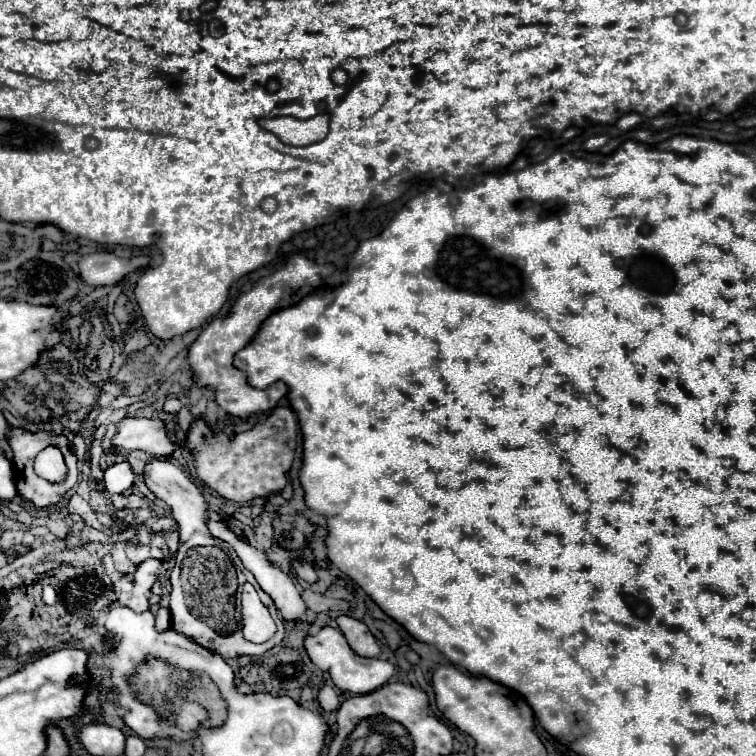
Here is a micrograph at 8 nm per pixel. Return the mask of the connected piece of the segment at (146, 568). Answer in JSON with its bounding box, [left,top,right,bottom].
[134,558,162,596]

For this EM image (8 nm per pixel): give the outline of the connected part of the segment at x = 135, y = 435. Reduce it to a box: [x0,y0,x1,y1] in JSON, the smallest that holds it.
[112,418,178,458]

